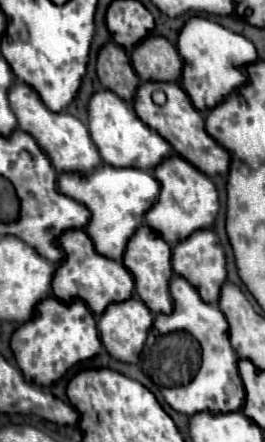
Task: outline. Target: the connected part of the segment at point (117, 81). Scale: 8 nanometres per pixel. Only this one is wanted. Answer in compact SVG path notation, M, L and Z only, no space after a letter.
M110 41L100 49L98 61L96 61L96 75L98 75L100 83L106 89L116 91L116 95L120 95L120 99L124 99L126 103L134 101L138 79L136 79L136 73L132 71L130 59L122 47L118 47L116 43Z

